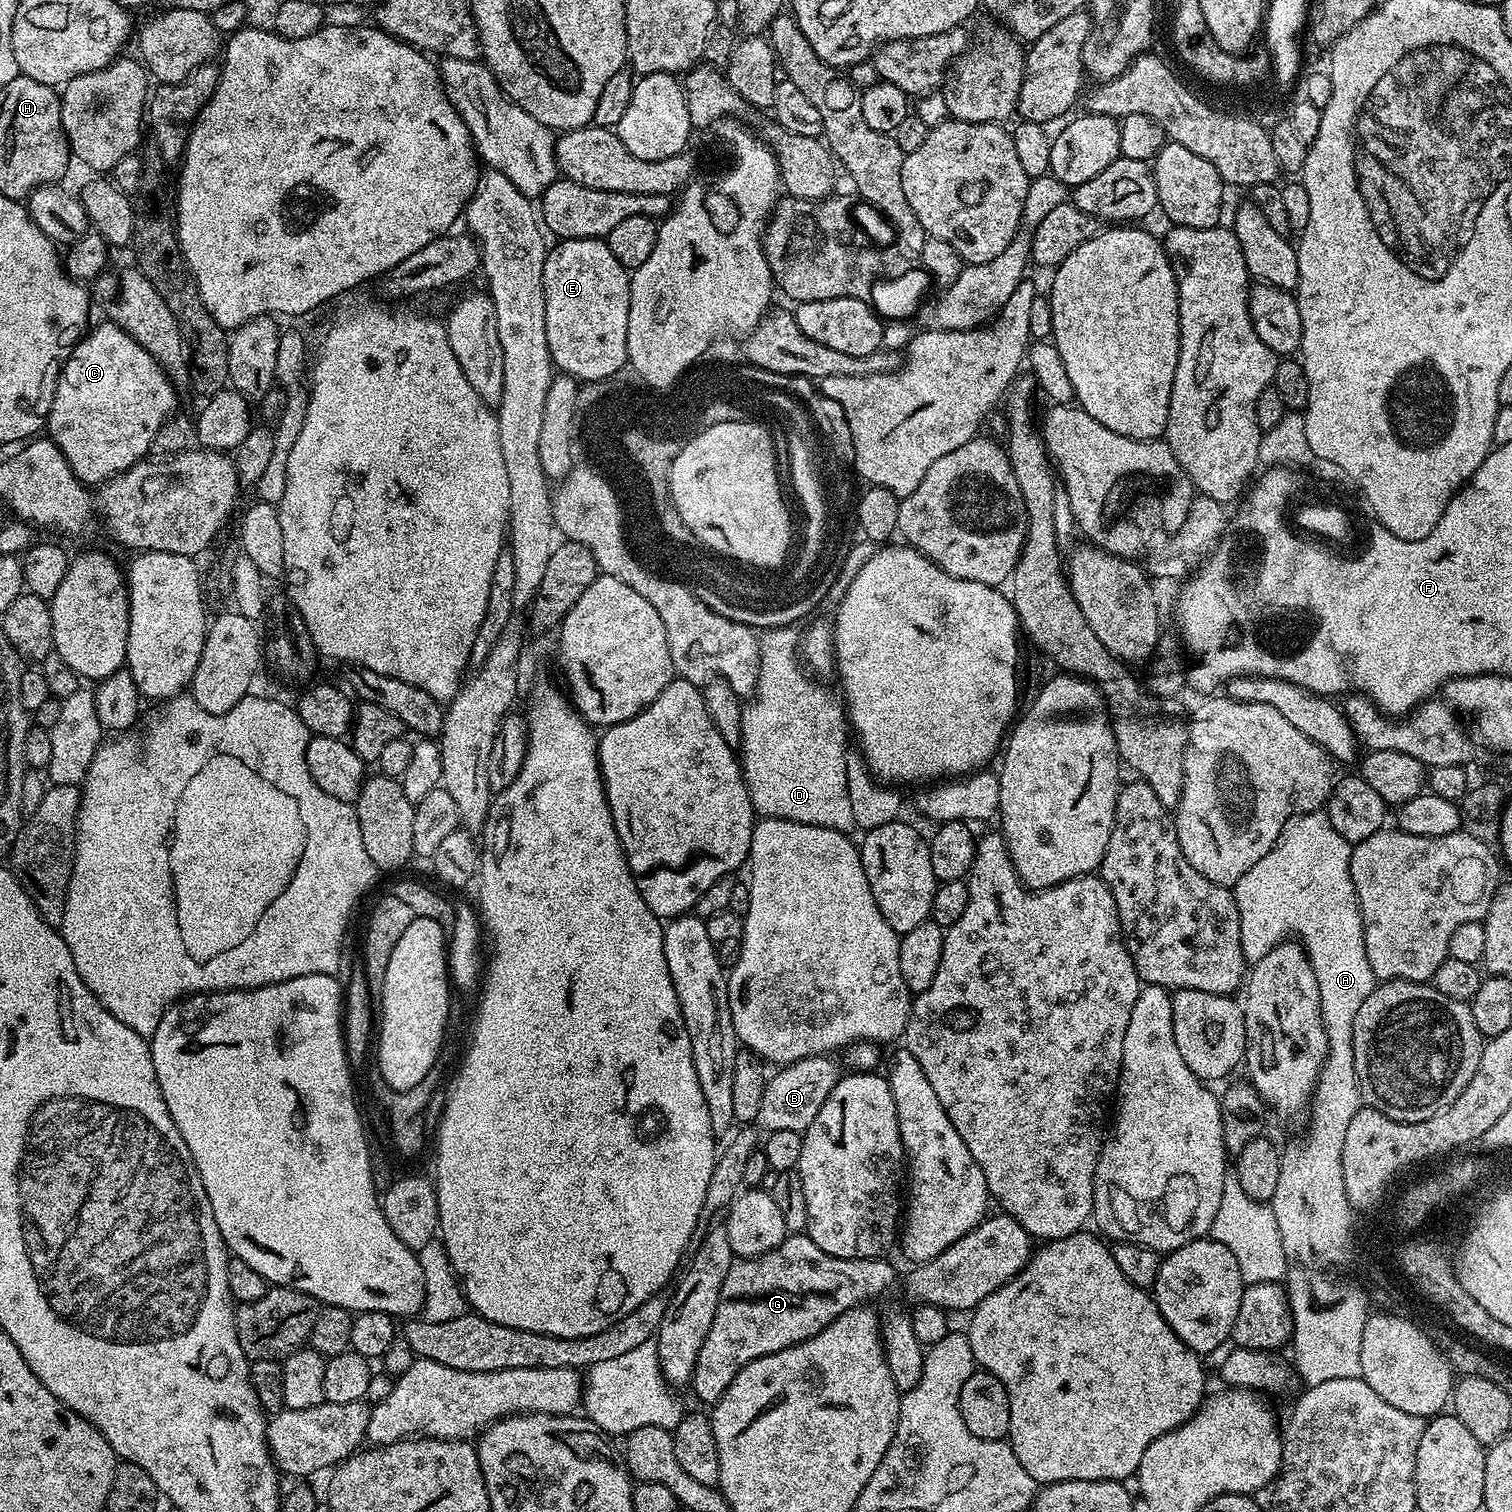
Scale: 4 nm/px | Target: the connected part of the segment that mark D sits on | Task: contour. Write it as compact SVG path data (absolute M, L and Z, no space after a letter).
M774 628L759 637L760 669L756 690L740 713L738 759L744 769L744 781L750 794L752 811L759 815L761 812L764 815L761 817L782 820L789 824L802 822L832 828L835 832L851 833L856 824L847 789L846 764L850 753L847 744L848 740L850 744L850 736L846 731L845 709L838 700L836 705L835 698L822 685L815 684L820 682L806 671L798 655L801 633L792 628Z

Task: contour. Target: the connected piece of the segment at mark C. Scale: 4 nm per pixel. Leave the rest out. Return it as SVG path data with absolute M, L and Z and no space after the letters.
M100 322L95 328L96 325L72 348L67 360L59 365L50 392L52 405L46 421L47 435L58 446L76 478L88 486L99 485L134 466L137 459L151 449L158 430L168 423L176 408L176 388L166 377L160 376L166 372L165 365L158 363L117 324Z

